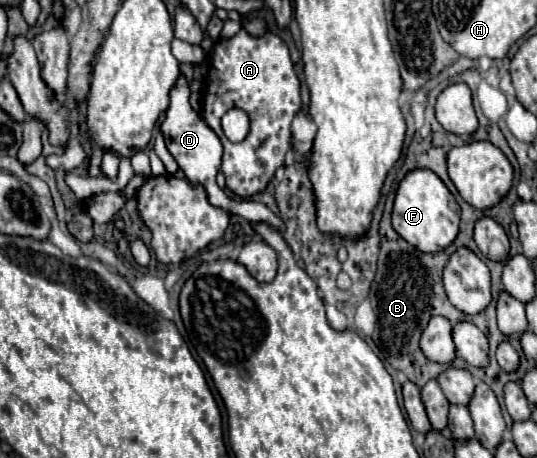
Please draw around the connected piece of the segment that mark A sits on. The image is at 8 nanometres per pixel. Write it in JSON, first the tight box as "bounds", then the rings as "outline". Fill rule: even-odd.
{"bounds":[203,30,301,200],"outline":[[[245,30],[233,38],[221,40],[213,46],[209,54],[209,72],[205,76],[203,88],[203,120],[223,144],[223,164],[227,188],[239,198],[247,200],[267,188],[275,172],[285,164],[291,146],[291,120],[301,110],[299,78],[295,76],[293,62],[285,42],[267,32],[263,38],[253,38]],[[241,108],[249,114],[251,130],[247,138],[239,144],[231,144],[221,130],[221,116],[231,110]]]}

